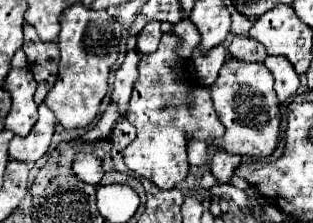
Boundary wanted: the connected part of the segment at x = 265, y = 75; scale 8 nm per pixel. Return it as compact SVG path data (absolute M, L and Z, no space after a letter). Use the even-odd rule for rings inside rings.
M227 59L225 65L219 71L217 81L211 85L211 99L215 105L215 111L221 119L221 123L227 127L227 133L213 141L215 149L225 149L233 155L251 155L251 157L267 157L273 153L277 141L279 141L279 101L273 91L273 75L269 75L269 69L263 63L241 63L241 59Z

